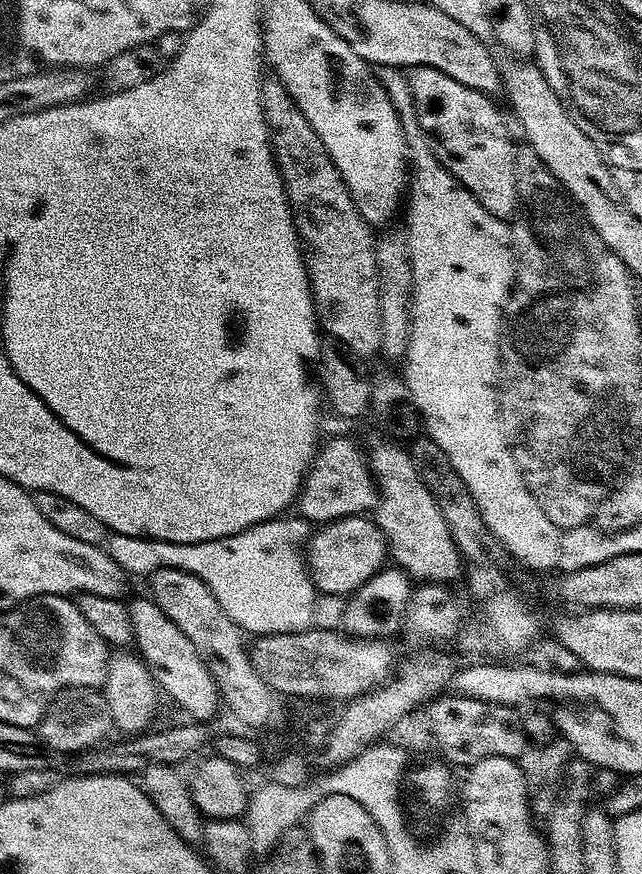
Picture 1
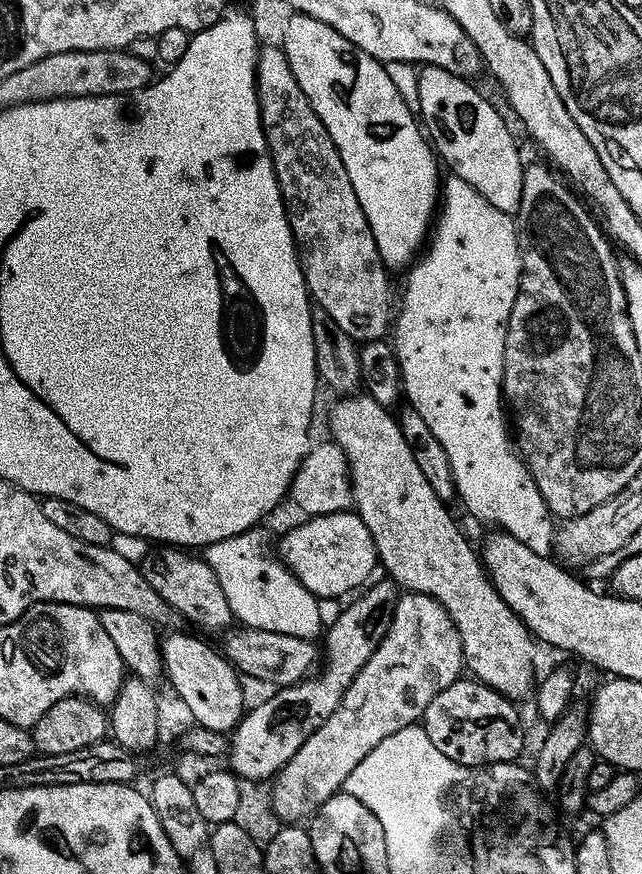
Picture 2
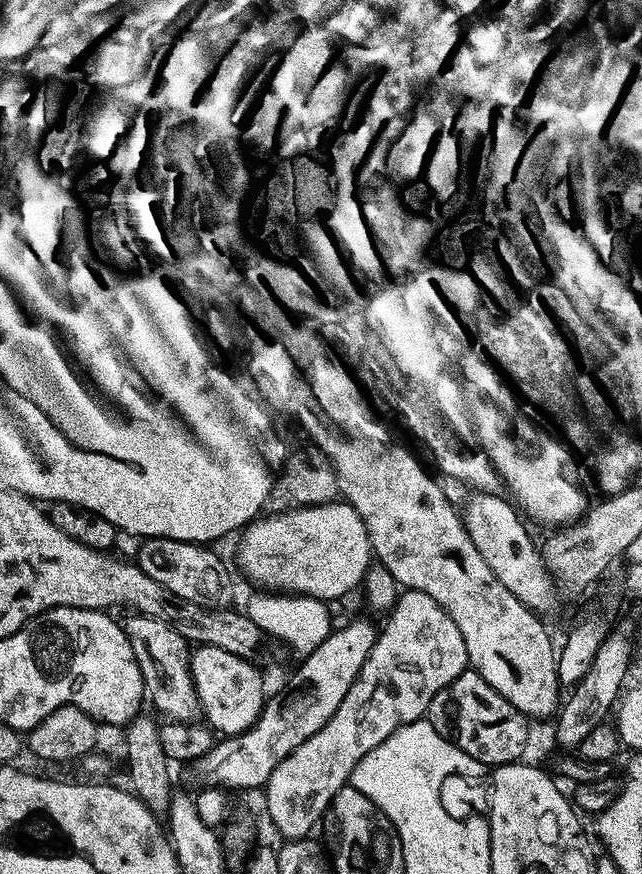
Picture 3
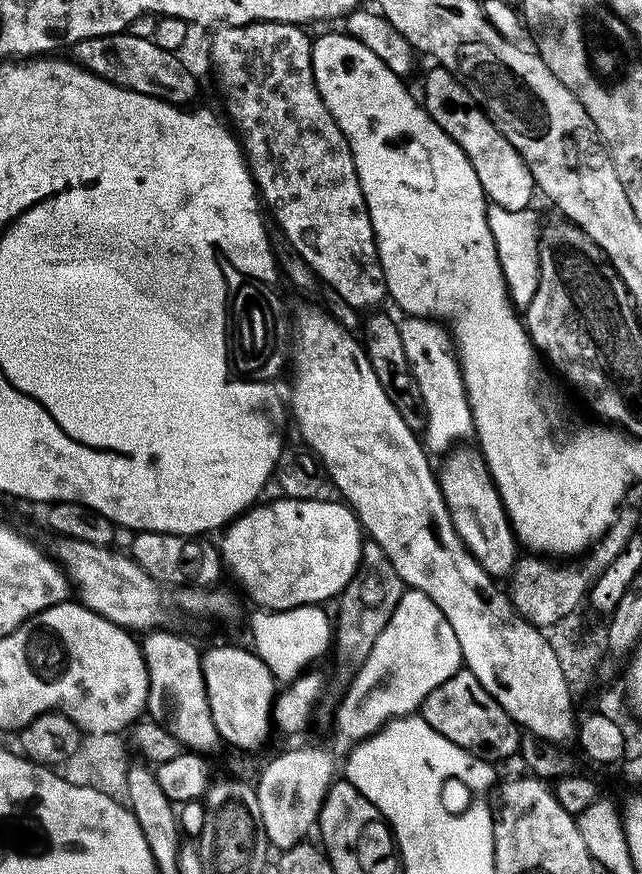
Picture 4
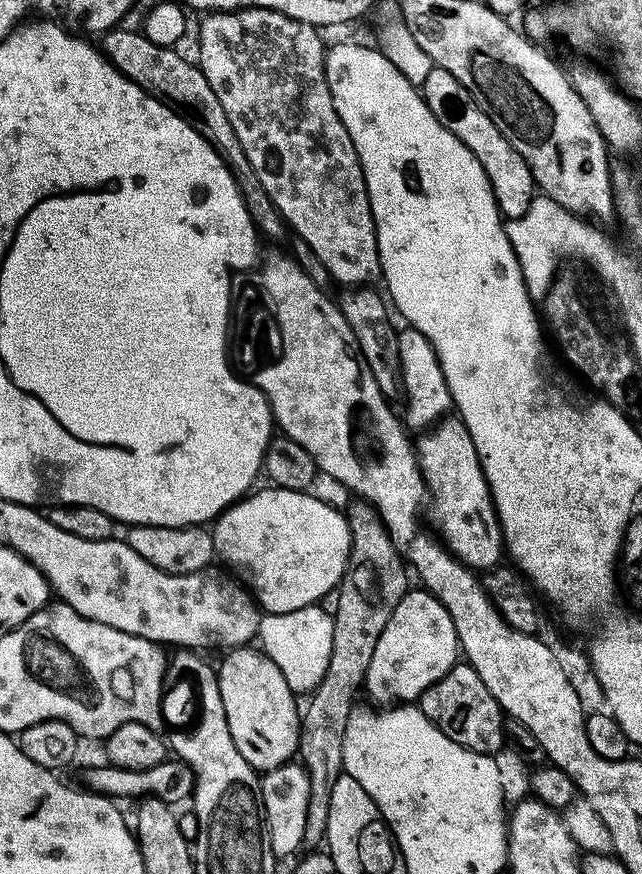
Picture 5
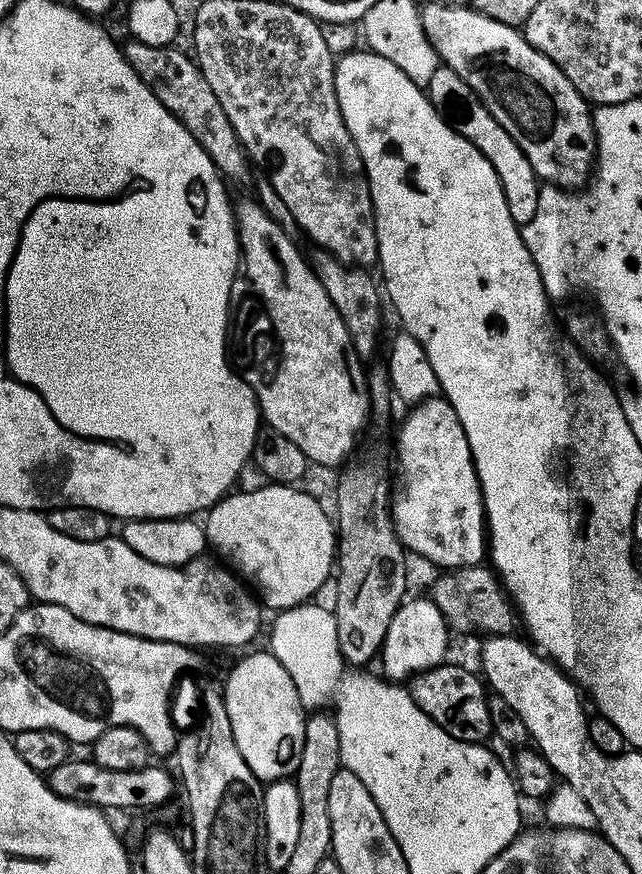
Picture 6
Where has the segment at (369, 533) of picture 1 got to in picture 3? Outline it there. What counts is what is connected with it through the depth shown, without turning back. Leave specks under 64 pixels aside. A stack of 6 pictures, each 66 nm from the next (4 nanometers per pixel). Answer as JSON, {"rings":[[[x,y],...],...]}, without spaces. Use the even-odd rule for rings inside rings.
{"rings":[[[346,502],[292,506],[289,509],[289,512],[280,512],[277,516],[265,515],[253,520],[239,537],[240,549],[236,552],[236,560],[241,570],[256,583],[255,587],[280,594],[313,596],[321,602],[333,602],[355,588],[357,591],[374,554],[361,516]]]}

